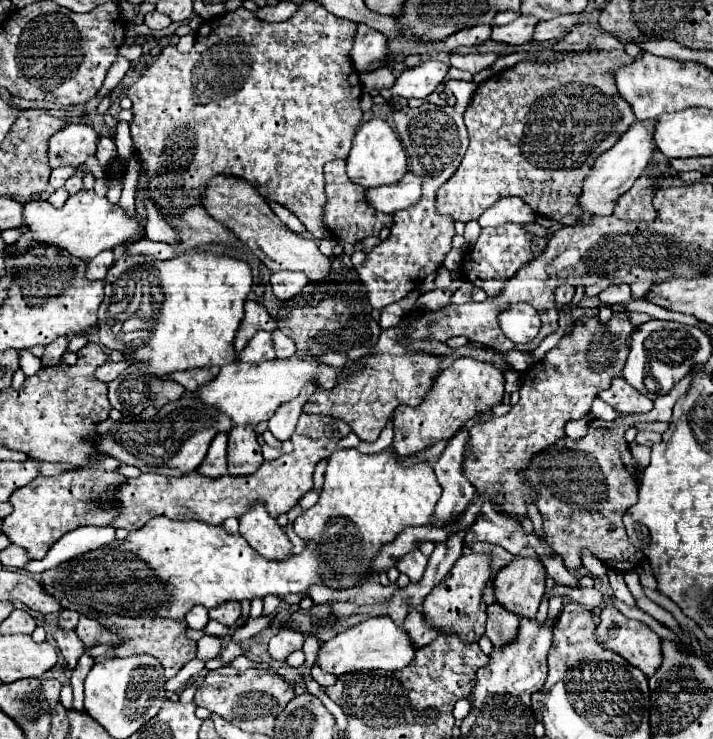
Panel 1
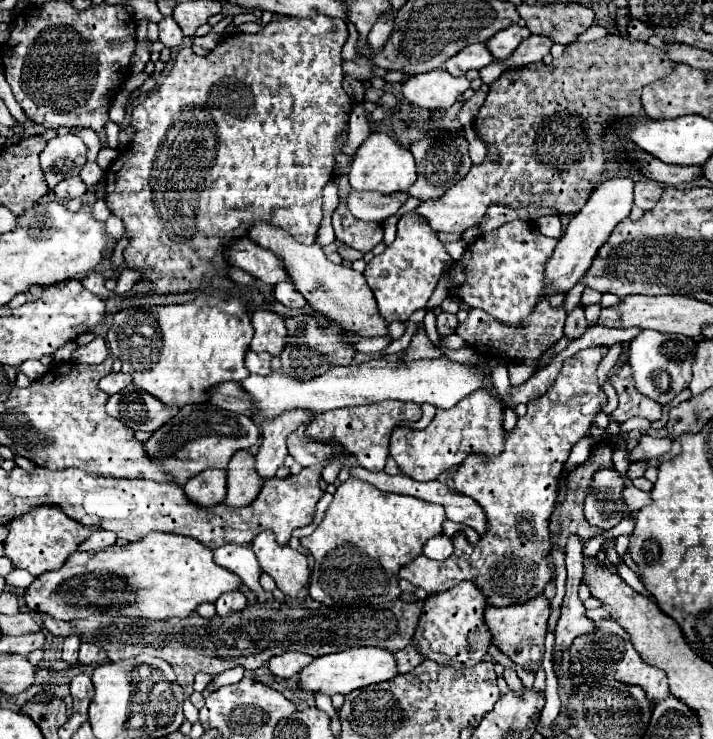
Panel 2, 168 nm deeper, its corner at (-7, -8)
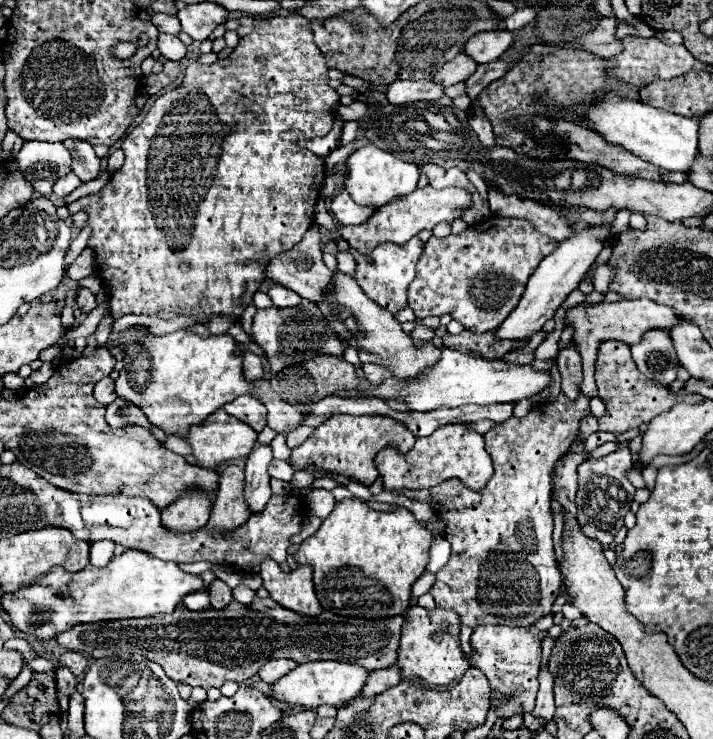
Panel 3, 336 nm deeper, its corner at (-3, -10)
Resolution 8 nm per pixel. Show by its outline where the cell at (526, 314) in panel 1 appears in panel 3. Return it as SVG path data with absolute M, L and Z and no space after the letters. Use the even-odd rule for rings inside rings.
M490 216L488 220L472 224L462 234L450 234L446 238L432 236L424 244L420 264L416 266L416 278L408 286L408 306L414 310L416 318L450 314L470 332L476 332L476 334L492 332L518 306L528 278L538 268L540 260L554 252L556 244L558 242L552 240L550 236L536 232L530 220L500 218L500 216Z

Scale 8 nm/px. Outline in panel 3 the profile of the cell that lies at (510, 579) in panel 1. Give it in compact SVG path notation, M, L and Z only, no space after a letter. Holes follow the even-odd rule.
M478 626L470 638L472 654L468 654L470 666L476 666L482 670L490 682L490 704L496 708L498 718L510 718L514 714L528 714L534 710L536 692L538 692L538 670L540 670L540 640L536 638L536 628L512 628L512 626Z

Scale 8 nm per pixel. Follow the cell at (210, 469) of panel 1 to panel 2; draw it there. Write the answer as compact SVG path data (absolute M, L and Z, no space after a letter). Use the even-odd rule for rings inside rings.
M210 468L190 478L184 484L184 492L192 502L200 502L200 506L214 506L216 502L224 502L226 498L226 470Z

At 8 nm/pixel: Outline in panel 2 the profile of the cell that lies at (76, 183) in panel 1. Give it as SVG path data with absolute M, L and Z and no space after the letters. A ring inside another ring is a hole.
M86 162L84 168L82 168L82 172L80 172L80 178L88 186L88 190L94 188L102 180L102 176L104 176L104 170L96 162Z

